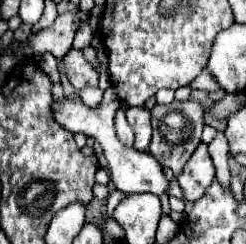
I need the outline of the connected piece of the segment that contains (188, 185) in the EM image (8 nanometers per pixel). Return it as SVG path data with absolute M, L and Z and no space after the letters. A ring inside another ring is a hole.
M199 144L199 148L193 152L191 160L187 160L181 176L179 186L183 190L183 202L195 202L203 196L205 188L215 178L215 166L207 152L207 144Z

